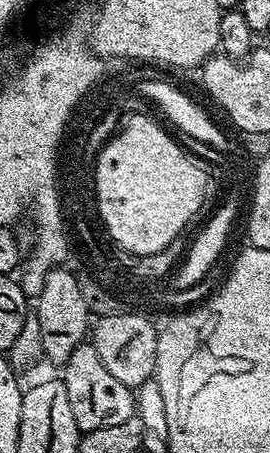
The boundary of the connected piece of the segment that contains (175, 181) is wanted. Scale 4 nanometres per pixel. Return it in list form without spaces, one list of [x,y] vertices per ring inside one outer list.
[[[133,113],[111,135],[96,158],[95,188],[100,191],[102,213],[112,233],[134,250],[162,252],[174,239],[181,237],[188,221],[200,210],[208,190],[205,163],[196,154],[187,154],[147,113]]]

